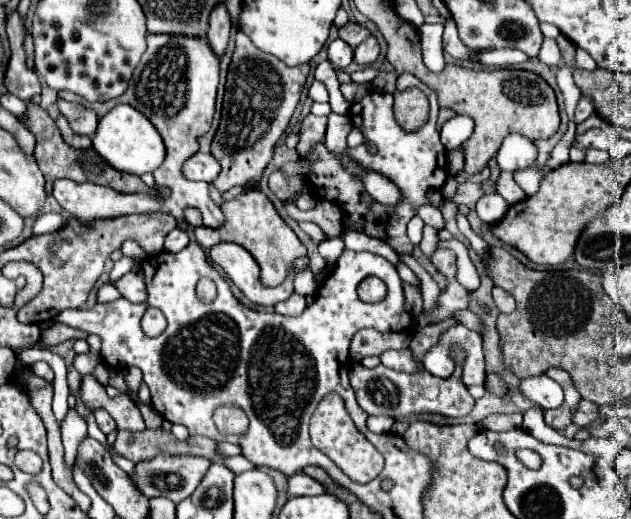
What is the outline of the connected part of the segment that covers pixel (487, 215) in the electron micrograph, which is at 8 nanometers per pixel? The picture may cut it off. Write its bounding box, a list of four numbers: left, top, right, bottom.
[477,194,507,224]

